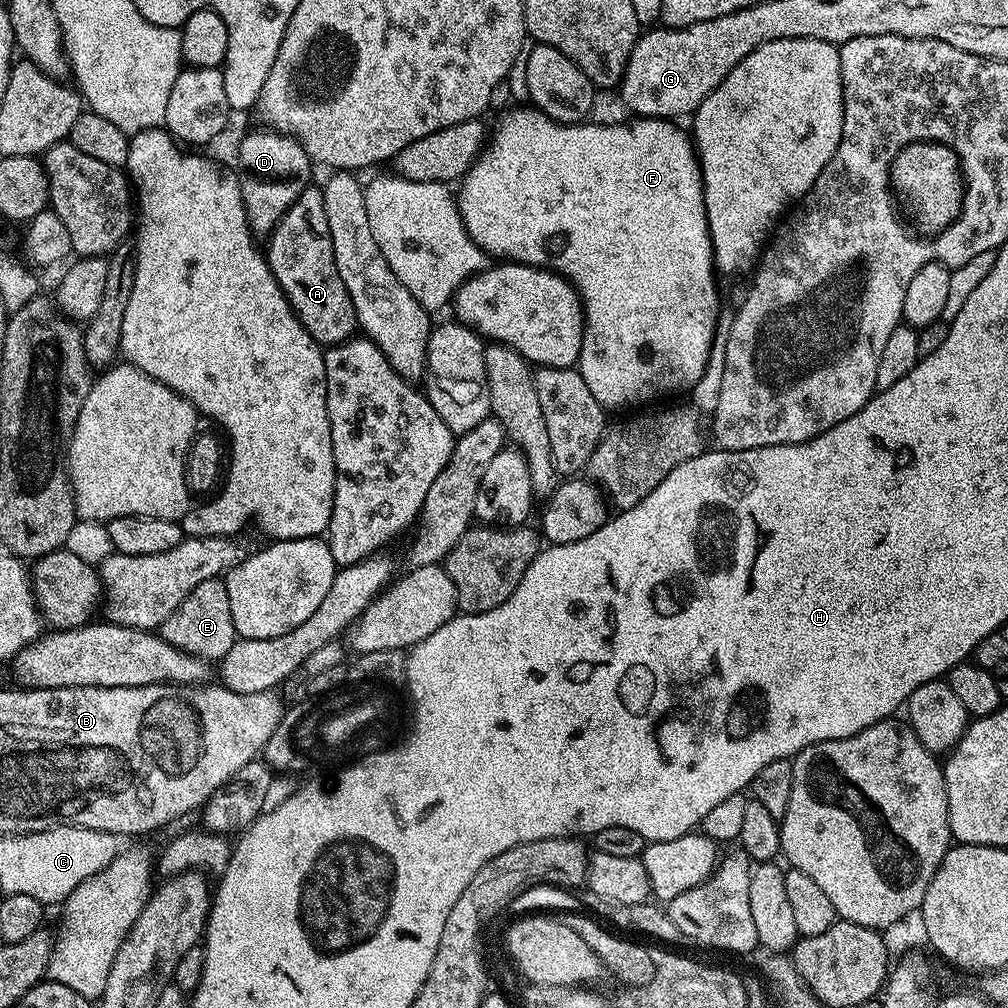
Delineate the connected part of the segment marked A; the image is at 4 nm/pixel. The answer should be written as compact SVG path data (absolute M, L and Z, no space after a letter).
M323 187L304 188L276 223L267 240L266 259L270 270L305 330L321 346L335 346L349 339L358 328L356 311L334 262Z

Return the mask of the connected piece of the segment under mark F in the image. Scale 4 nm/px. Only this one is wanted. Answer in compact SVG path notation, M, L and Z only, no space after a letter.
M534 106L528 108L516 108L513 112L508 112L496 124L496 129L491 129L490 139L485 143L483 152L480 153L479 160L472 163L472 169L465 174L459 181L458 187L458 203L460 205L460 217L466 226L466 230L470 234L470 238L483 251L487 252L489 257L499 258L504 262L515 262L518 264L528 264L532 268L547 268L549 272L557 272L564 279L571 282L576 287L576 292L580 296L580 303L584 306L584 345L580 351L578 361L578 370L582 374L582 378L586 382L586 386L590 386L590 394L594 394L594 398L605 409L612 408L628 408L631 404L644 404L647 400L652 400L656 395L668 396L671 392L684 392L695 389L698 378L704 376L704 371L708 365L708 359L712 356L712 345L716 342L716 333L721 327L720 324L720 288L716 285L716 276L718 277L718 269L716 259L712 253L712 239L710 238L710 230L708 229L708 219L706 218L706 206L704 205L704 179L700 173L700 158L696 154L696 145L693 137L687 131L684 132L679 128L679 123L673 122L671 119L658 120L654 116L645 116L643 118L633 119L632 128L628 124L592 124L593 122L581 122L579 124L560 124L556 120L552 120L544 112L539 112Z

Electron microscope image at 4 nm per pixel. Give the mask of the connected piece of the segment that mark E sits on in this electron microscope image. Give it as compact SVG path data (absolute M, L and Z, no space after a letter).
M223 579L207 580L202 582L202 586L194 586L178 610L174 610L174 614L160 624L158 635L180 652L202 656L209 662L223 660L238 638L234 630L234 614L230 614L230 594L226 594Z

